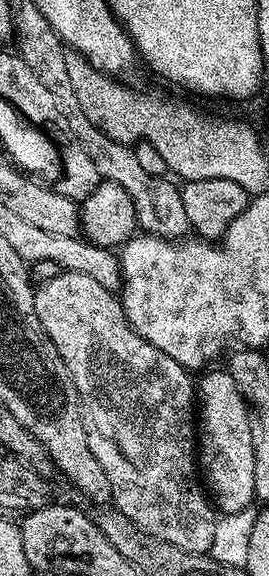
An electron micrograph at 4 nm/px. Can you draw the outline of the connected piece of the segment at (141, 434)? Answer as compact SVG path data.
M64 269L58 276L41 284L35 290L34 304L36 305L36 317L40 317L40 325L44 325L52 345L56 345L56 349L74 382L78 403L82 406L82 420L88 437L88 449L92 449L92 457L96 457L96 461L100 461L104 473L108 473L113 506L117 507L120 513L124 513L124 517L128 517L128 521L136 521L136 525L140 525L140 529L152 533L152 537L160 537L160 541L168 541L180 549L191 551L197 555L209 552L218 519L216 518L216 508L200 482L200 468L196 462L196 383L193 378L190 380L191 372L176 361L172 361L172 357L168 357L168 353L156 349L147 339L137 335L133 327L130 326L130 322L126 320L126 314L122 312L119 296L113 290L105 288L100 281L94 281L92 277L86 276L82 272Z

